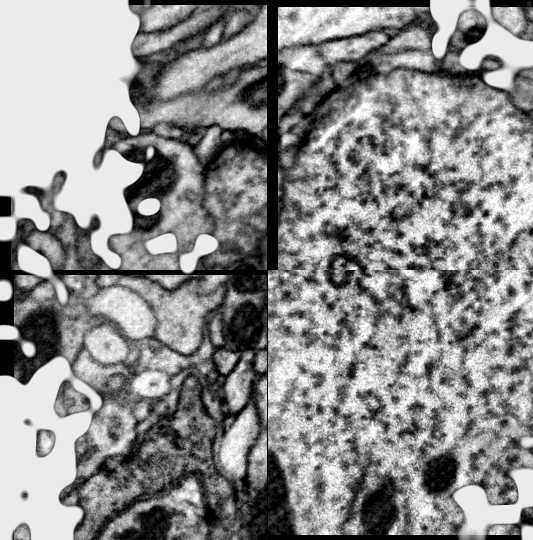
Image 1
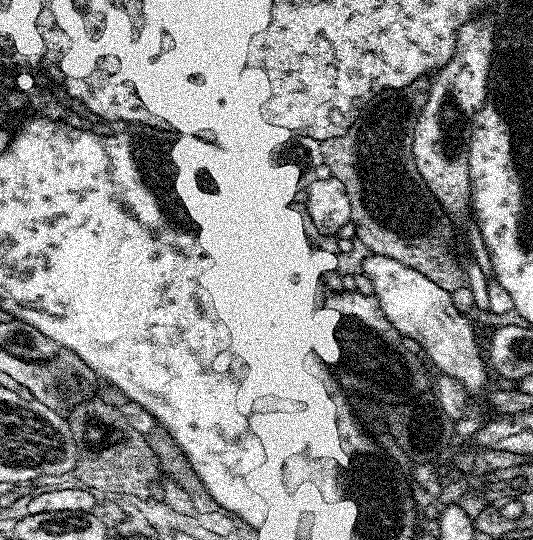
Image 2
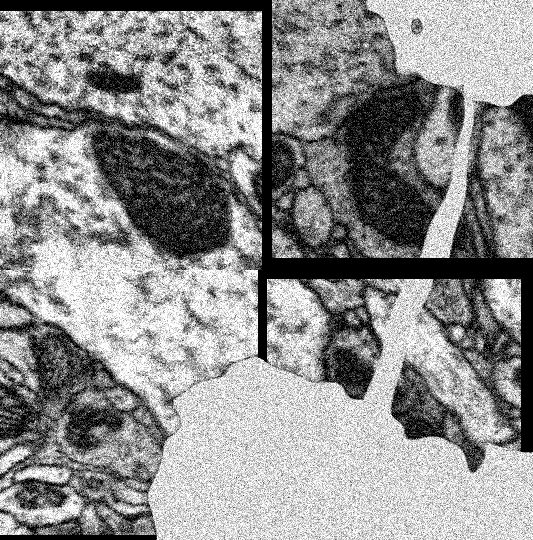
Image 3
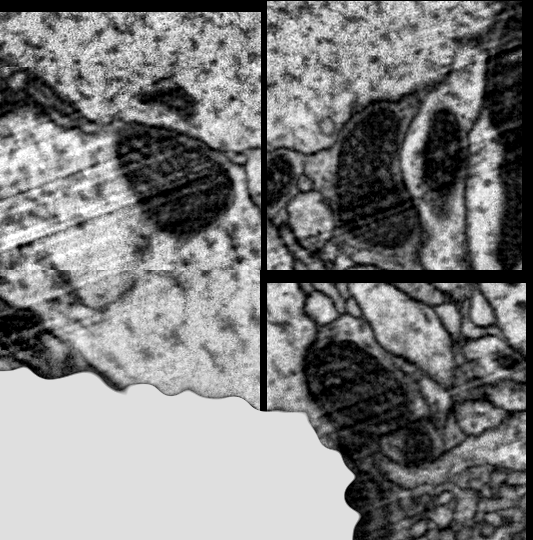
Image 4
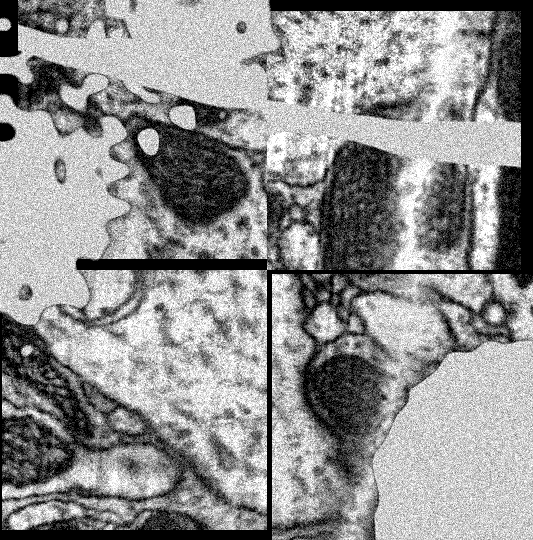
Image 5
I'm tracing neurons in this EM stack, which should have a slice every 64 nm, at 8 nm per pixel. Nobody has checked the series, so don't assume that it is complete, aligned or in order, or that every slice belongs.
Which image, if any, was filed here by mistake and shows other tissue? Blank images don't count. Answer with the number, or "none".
1

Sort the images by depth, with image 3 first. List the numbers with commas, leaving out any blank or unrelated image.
3, 2, 4, 5

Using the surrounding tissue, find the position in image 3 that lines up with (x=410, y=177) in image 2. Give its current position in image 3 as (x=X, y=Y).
(x=400, y=179)

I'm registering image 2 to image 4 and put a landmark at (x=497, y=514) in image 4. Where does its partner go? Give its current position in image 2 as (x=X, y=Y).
(x=502, y=500)

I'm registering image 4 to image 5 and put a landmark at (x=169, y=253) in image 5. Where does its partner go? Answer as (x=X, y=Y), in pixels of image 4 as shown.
(x=150, y=258)

